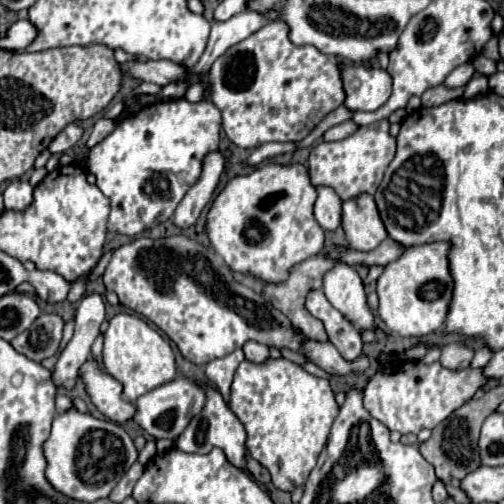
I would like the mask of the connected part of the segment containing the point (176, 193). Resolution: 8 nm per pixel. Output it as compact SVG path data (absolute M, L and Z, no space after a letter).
M185 97L173 101L159 101L125 117L111 135L107 135L101 143L89 149L85 163L85 171L97 177L97 187L111 201L107 227L123 235L137 235L153 227L161 215L171 217L177 203L187 193L187 189L197 181L203 157L209 151L219 149L219 129L221 129L221 111L207 99L199 103L191 103Z

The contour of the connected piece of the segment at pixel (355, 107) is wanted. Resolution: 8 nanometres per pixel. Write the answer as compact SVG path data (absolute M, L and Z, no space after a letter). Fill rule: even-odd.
M345 67L341 69L341 77L343 77L343 89L345 89L345 107L349 107L351 111L375 111L379 109L389 97L391 97L391 77L387 71L379 69L379 67ZM351 81L359 81L359 85L351 85Z

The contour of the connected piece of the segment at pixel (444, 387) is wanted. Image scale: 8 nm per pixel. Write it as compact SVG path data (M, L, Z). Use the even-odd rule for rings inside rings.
M407 361L397 363L397 367L379 369L365 385L365 409L391 431L417 435L421 429L437 427L455 409L465 405L465 401L473 399L477 389L489 383L485 377L481 377L481 369L483 367L465 367L451 371L439 361L429 365L423 361Z

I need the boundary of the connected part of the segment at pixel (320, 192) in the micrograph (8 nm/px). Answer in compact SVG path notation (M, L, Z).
M317 187L315 219L325 231L335 231L341 227L341 199L329 187Z

